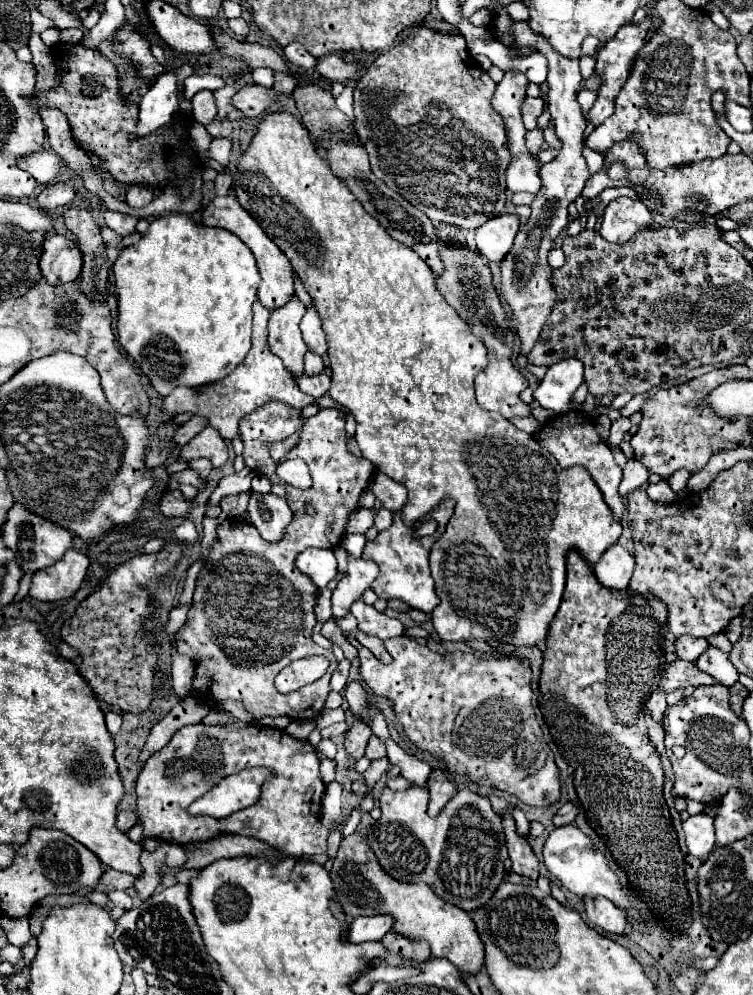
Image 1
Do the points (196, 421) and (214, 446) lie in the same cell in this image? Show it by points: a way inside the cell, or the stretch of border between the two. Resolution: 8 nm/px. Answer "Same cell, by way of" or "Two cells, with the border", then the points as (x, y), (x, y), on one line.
Two cells, with the border (178, 449), (188, 444), (197, 434), (200, 434), (210, 425)

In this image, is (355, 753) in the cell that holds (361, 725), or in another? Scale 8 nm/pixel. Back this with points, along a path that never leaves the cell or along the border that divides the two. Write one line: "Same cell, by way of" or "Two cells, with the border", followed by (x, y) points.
Same cell, by way of (359, 740)

